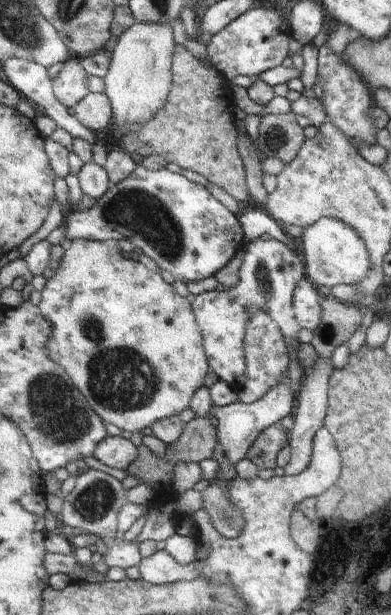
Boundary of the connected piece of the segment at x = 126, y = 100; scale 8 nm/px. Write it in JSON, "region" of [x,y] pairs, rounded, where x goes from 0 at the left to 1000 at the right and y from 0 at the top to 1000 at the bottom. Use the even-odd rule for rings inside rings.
{"region":[[[345,37],[304,59],[289,101],[266,127],[269,151],[292,176],[289,208],[307,211],[317,200],[366,202],[402,189],[432,166],[442,143],[448,55],[440,39]]]}

